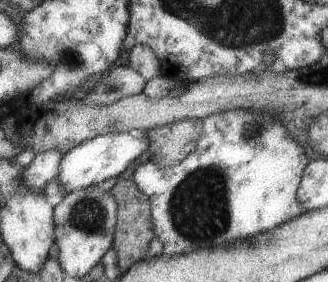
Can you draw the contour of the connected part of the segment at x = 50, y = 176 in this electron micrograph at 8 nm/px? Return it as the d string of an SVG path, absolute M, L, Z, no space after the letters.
M60 151L38 153L22 171L22 184L43 192L49 182L58 179L64 155Z

